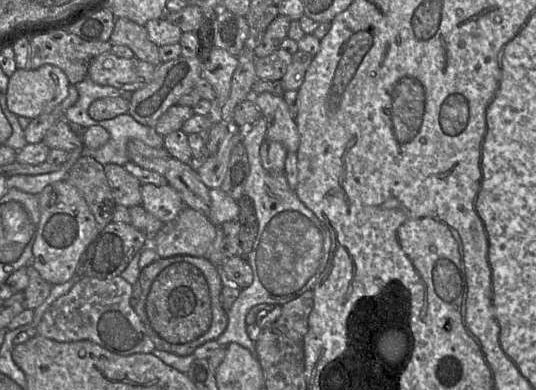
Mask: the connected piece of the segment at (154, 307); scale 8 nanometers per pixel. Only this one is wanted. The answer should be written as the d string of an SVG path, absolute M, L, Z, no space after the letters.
M188 262L169 265L155 278L146 299L151 327L171 344L185 344L202 337L212 324L209 285L203 272Z

